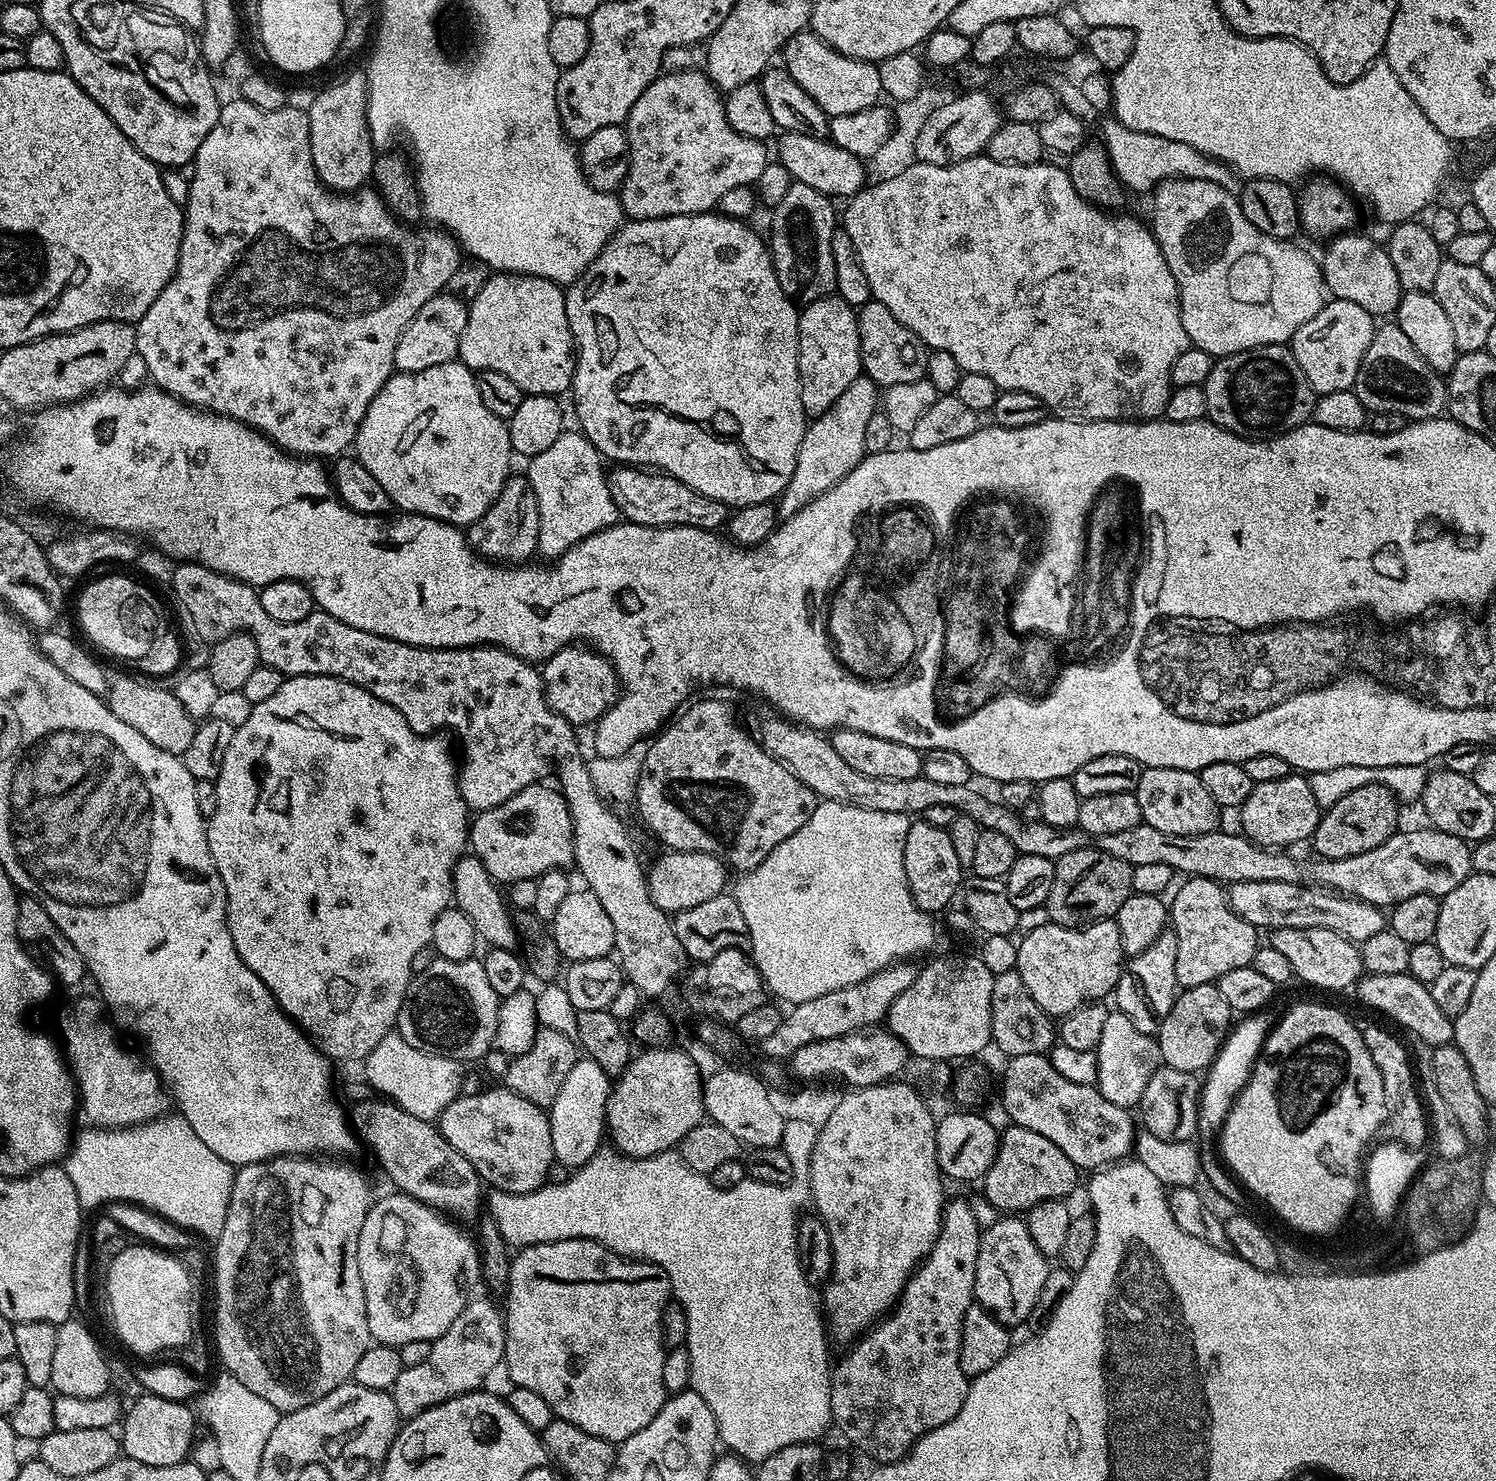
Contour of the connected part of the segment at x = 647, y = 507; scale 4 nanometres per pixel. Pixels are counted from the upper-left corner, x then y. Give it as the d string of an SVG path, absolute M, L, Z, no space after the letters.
M616 466L613 469L608 472L610 494L621 517L629 524L655 528L666 528L669 524L689 524L702 530L720 530L730 519L729 505L714 498L706 498L706 494L696 492L678 478L640 466Z

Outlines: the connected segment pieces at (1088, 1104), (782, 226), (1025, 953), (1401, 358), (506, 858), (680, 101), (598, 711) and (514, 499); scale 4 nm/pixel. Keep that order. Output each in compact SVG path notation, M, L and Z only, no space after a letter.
M1018 1054L1007 1063L1004 1068L1004 1089L1000 1096L1004 1099L1004 1112L1012 1124L1034 1130L1034 1134L1042 1134L1042 1138L1054 1142L1054 1146L1058 1146L1058 1150L1062 1150L1062 1154L1066 1154L1066 1158L1070 1158L1070 1162L1074 1162L1080 1170L1099 1170L1129 1159L1138 1133L1137 1121L1129 1109L1106 1102L1106 1098L1102 1098L1094 1086L1078 1086L1078 1082L1062 1078L1045 1054Z
M793 183L782 202L774 209L770 251L778 286L793 302L812 304L835 289L834 254L832 236L838 231L838 212L832 209L833 201L822 195L814 186Z
M1115 919L1100 920L1082 928L1064 928L1060 924L1043 922L1032 928L1017 943L1017 964L1015 972L1026 982L1026 990L1030 990L1030 998L1046 1010L1053 1018L1069 1016L1084 1004L1103 1001L1104 995L1111 993L1116 987L1120 973L1126 963L1122 934L1118 934Z
M1394 322L1381 323L1372 335L1358 370L1354 391L1369 413L1394 410L1394 414L1402 414L1410 422L1435 420L1448 407L1445 377L1433 370L1418 350L1414 350L1414 342L1410 342Z
M534 783L471 821L471 851L501 885L535 880L547 872L567 869L573 863L572 816L568 804L559 791L551 792L544 787L548 786Z
M703 71L665 72L657 76L654 82L650 82L650 86L646 86L646 90L642 90L638 102L634 102L626 121L626 131L628 133L628 173L622 186L618 189L618 195L620 204L624 208L625 217L633 220L653 220L667 216L697 216L700 212L711 212L719 205L722 196L729 193L733 188L743 184L755 185L756 181L760 179L762 170L766 170L766 166L770 163L770 156L764 149L767 148L765 141L748 138L746 134L740 134L738 130L734 130L734 126L730 126L724 109L724 96Z
M569 646L543 661L544 697L548 705L574 726L595 725L616 702L618 681L610 661L587 646Z
M509 475L490 510L466 528L468 545L476 555L505 566L519 566L537 555L538 498L534 498L534 486L530 486L527 475L516 475Z

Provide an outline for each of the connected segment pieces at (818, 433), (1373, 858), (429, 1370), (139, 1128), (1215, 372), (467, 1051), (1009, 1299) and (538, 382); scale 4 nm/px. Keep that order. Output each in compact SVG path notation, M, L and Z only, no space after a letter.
M860 375L850 386L846 386L846 394L830 406L822 415L815 417L805 427L802 446L798 446L798 458L794 466L794 474L790 474L790 482L778 497L778 512L787 518L798 514L802 506L806 506L814 498L818 498L826 490L830 490L850 470L858 466L865 458L866 425L878 410L882 400L881 389L876 387L870 377Z
M1143 822L1118 834L1097 836L1094 844L1113 858L1131 864L1133 868L1163 862L1172 868L1173 873L1184 872L1185 877L1201 876L1224 886L1238 882L1294 882L1331 890L1342 896L1355 896L1358 900L1388 910L1398 902L1406 902L1406 898L1414 898L1414 894L1443 898L1473 873L1469 841L1440 832L1433 826L1425 827L1416 828L1413 832L1398 830L1386 838L1382 846L1366 850L1366 854L1333 860L1295 860L1288 856L1292 854L1287 851L1257 846L1247 836L1235 831L1162 834L1162 830L1154 830L1154 826Z
M469 1299L468 1305L454 1318L450 1330L432 1341L426 1362L410 1366L398 1374L391 1394L394 1406L402 1418L422 1414L430 1406L438 1406L463 1392L474 1392L492 1371L501 1367L504 1358L504 1312L495 1304L495 1299Z
M165 1114L129 1128L88 1126L83 1130L85 1132L80 1132L77 1136L75 1133L68 1154L62 1161L70 1182L74 1182L74 1194L78 1194L81 1209L88 1210L109 1202L127 1202L163 1216L196 1236L198 1234L215 1238L222 1234L226 1210L230 1206L234 1168L218 1158L218 1154L214 1154L214 1150L210 1150L210 1146L206 1146L206 1142L202 1142L198 1134L194 1134L183 1116Z
M1263 344L1257 348L1219 357L1212 365L1210 378L1206 378L1202 387L1206 394L1207 419L1220 428L1249 438L1281 436L1300 424L1309 423L1318 395L1310 386L1310 382L1306 382L1306 374L1302 374L1302 366L1298 366L1288 344Z
M437 958L426 970L415 973L408 983L395 1031L406 1038L410 1046L423 1052L449 1056L461 1062L480 1060L488 1051L493 1051L501 1001L502 998L494 994L479 959Z
M1004 1214L980 1233L978 1266L974 1278L974 1300L998 1322L1009 1326L1023 1325L1028 1319L1038 1293L1046 1283L1050 1260L1034 1246L1027 1219L1016 1214Z
M496 272L489 275L486 286L468 304L466 330L460 339L458 359L461 364L475 370L498 370L506 374L514 386L529 396L559 397L572 387L572 375L576 373L576 358L572 331L566 318L565 289L546 278L526 276L523 272Z

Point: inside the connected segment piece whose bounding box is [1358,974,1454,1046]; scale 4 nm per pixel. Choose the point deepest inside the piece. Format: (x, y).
(1406, 1001)

